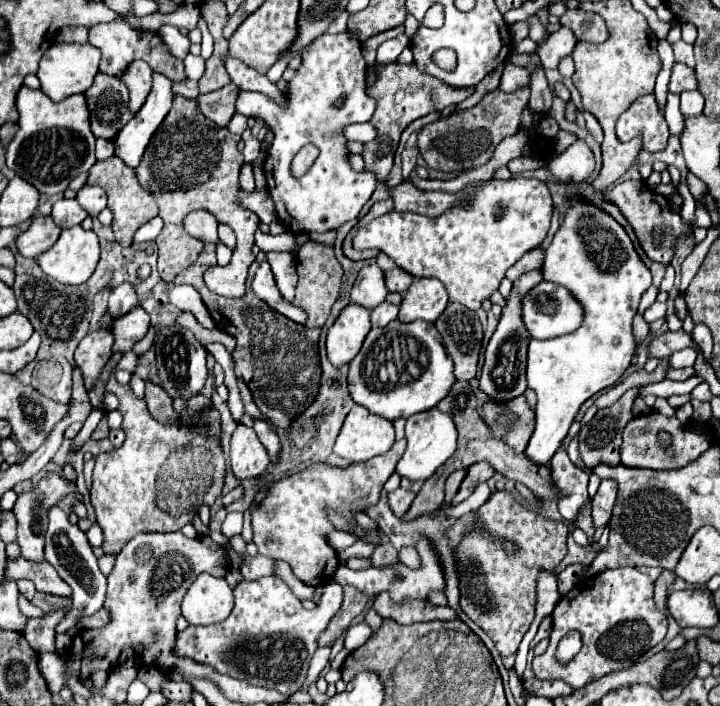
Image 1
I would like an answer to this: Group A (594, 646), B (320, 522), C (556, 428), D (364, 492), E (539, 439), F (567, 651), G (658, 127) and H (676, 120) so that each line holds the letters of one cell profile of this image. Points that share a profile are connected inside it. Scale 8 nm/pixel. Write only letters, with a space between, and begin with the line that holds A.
A
B D
C E
F
G
H

